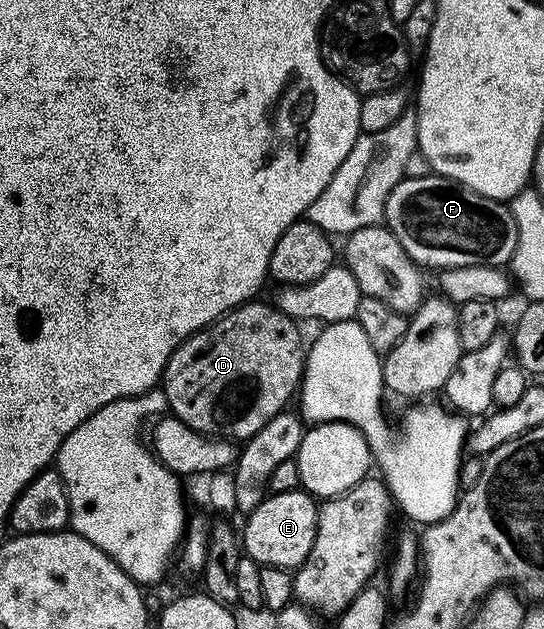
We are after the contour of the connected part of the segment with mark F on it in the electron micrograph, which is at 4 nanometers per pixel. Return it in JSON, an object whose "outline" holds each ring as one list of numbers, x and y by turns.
{"outline":[[407,175,388,195,384,224,419,267,441,271,469,265,509,266,516,251,516,219,509,204,472,191,450,177]]}

